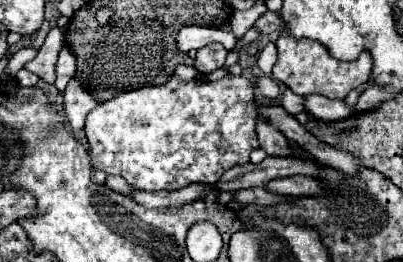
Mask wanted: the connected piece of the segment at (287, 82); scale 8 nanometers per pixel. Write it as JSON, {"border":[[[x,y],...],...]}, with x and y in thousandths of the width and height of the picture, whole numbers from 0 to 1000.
{"border":[[[695,137],[685,153],[685,191],[690,191],[690,237],[680,252],[675,298],[685,298],[705,328],[715,328],[730,359],[744,366],[799,359],[824,382],[849,382],[868,344],[908,321],[923,275],[923,214],[913,198],[898,198],[898,214],[878,237],[839,237],[814,206],[814,191],[794,160],[764,145],[730,153],[725,137]]]}

